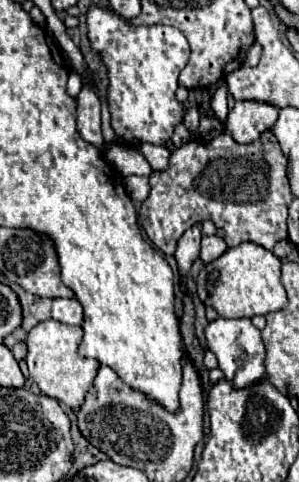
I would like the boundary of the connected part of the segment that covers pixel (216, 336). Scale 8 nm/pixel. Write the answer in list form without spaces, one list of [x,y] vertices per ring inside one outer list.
[[[218,317],[216,321],[208,323],[208,327],[206,327],[206,343],[208,343],[208,349],[216,355],[218,367],[222,369],[224,377],[232,383],[234,389],[246,389],[246,387],[252,387],[254,383],[268,379],[266,347],[262,341],[262,333],[258,327],[252,325],[250,319]]]

